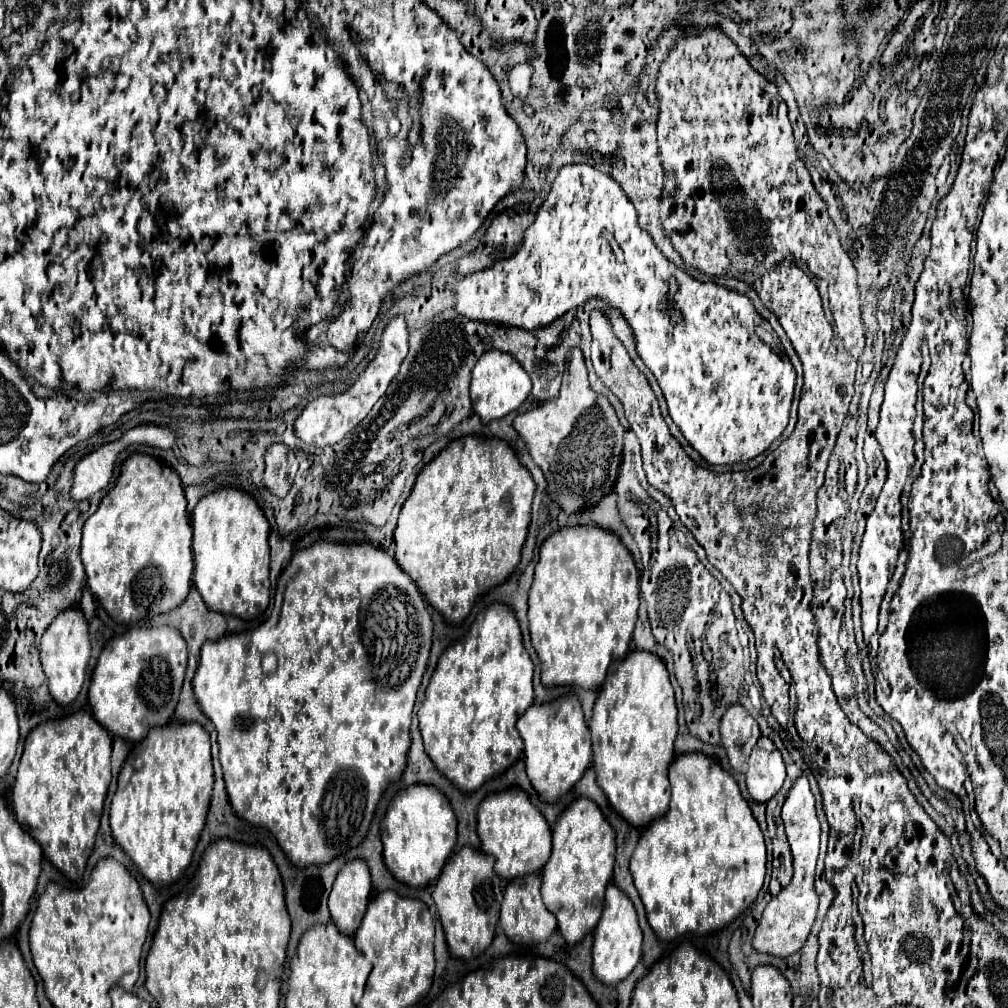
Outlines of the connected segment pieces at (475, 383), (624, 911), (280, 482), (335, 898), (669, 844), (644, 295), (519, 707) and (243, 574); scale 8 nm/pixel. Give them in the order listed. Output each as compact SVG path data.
M489 350L477 360L471 380L471 404L473 410L481 416L483 424L503 418L509 412L517 410L525 402L529 392L531 392L531 378L513 356L499 350Z
M613 882L607 886L603 914L595 928L593 942L593 974L603 984L617 984L629 976L629 972L637 966L641 958L641 942L643 934L637 922L637 912L623 890L619 890Z
M271 444L269 450L265 452L265 474L263 474L267 490L283 498L291 488L291 482L297 474L297 466L299 466L297 456L291 448L287 448L285 444Z
M349 860L337 874L329 894L329 912L335 926L353 936L361 924L371 894L371 874L365 860Z
M701 752L675 756L669 766L671 806L641 834L631 858L631 876L661 940L687 932L711 932L749 908L765 878L765 840L737 782Z
M587 164L563 166L559 170L547 200L539 206L513 258L501 258L481 272L459 278L451 286L451 294L457 314L469 320L517 326L523 330L547 326L589 298L605 298L627 316L637 340L637 352L657 378L673 422L703 460L713 466L753 460L787 428L795 370L773 328L755 312L747 296L713 282L701 284L665 260L655 248L653 238L641 230L637 212L619 184Z
M495 602L477 614L467 640L441 654L417 712L435 768L463 792L473 792L491 776L505 772L523 752L515 724L531 702L533 662L523 646L519 622L507 604Z
M233 486L217 488L197 502L191 514L191 528L195 560L193 582L203 602L221 614L231 614L243 620L257 618L269 606L269 522L255 498Z

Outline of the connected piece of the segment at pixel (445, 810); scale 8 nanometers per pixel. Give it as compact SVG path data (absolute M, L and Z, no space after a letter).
M413 784L411 788L397 792L381 820L383 860L391 874L409 886L427 886L435 882L455 846L455 840L457 818L453 808L443 792L427 784Z

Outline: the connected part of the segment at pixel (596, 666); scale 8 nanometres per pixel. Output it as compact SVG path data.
M565 526L551 534L539 550L535 578L529 592L531 644L541 660L543 686L581 686L595 690L603 684L613 660L627 654L639 608L639 570L621 538L599 526Z

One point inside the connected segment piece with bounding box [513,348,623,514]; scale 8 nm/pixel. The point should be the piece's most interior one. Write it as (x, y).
(576, 439)

